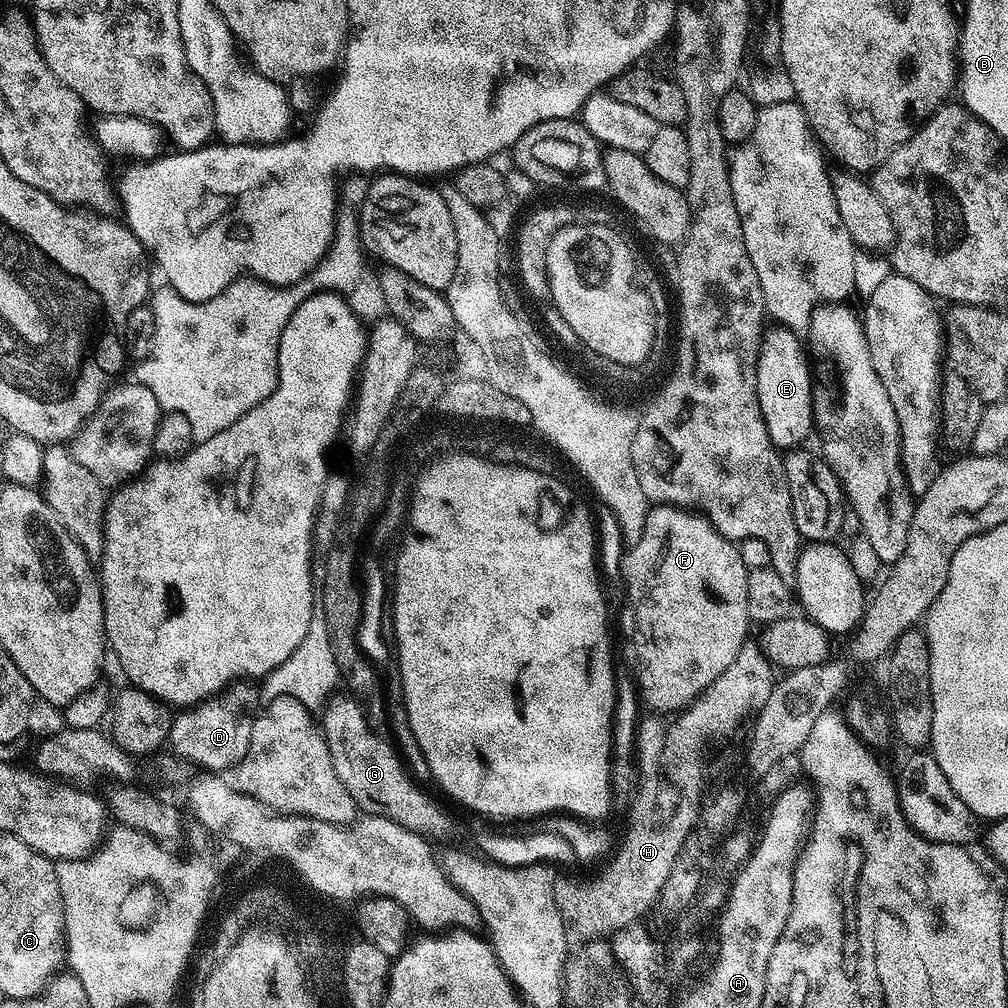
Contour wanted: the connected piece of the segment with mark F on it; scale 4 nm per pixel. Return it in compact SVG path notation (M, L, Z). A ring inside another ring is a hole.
M668 502L657 504L657 508L649 507L642 538L623 553L622 576L628 579L628 600L636 619L636 656L644 663L638 692L643 703L645 700L653 704L653 709L668 714L687 708L738 658L738 650L749 639L746 582L750 569L742 562L739 547L727 540L706 515Z

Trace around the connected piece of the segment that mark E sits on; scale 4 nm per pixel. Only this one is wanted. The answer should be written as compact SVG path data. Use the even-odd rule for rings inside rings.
M772 326L760 341L758 366L758 406L766 422L772 447L777 450L796 450L811 432L814 432L814 407L812 408L812 372L804 357L804 348L795 331L783 326Z

